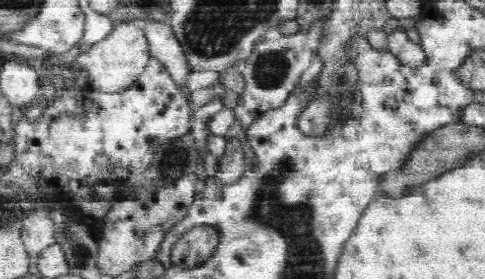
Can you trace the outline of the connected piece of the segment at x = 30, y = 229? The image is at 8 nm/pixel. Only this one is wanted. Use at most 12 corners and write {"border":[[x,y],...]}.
{"border":[[31,208],[21,240],[30,259],[54,243],[54,222]]}

